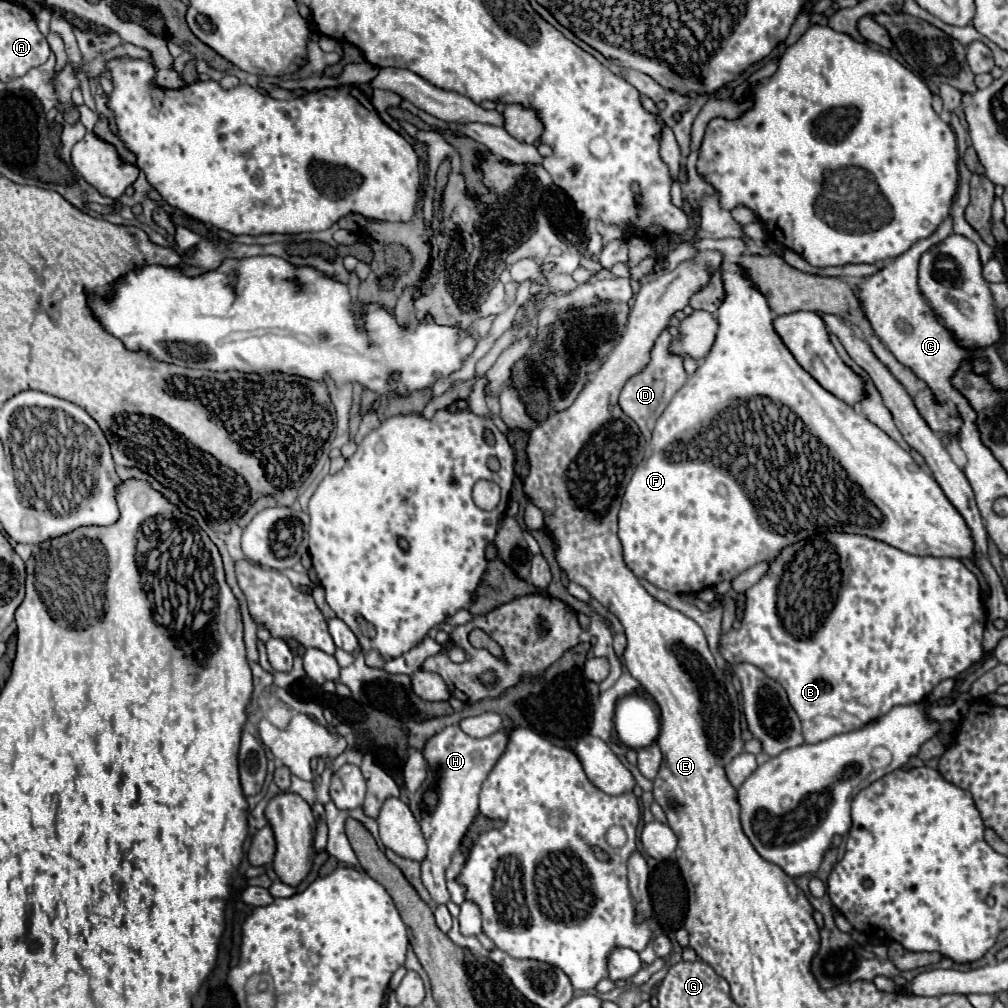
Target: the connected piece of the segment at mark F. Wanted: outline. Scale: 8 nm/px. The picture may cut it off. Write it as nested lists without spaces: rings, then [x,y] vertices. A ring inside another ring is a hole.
[[[722,260],[720,264],[722,282],[724,282],[724,300],[716,312],[718,318],[718,334],[712,346],[712,352],[700,362],[698,370],[688,378],[688,382],[674,394],[668,408],[656,422],[652,432],[652,440],[644,452],[642,462],[636,466],[634,476],[626,488],[620,516],[618,516],[618,538],[622,542],[622,556],[626,566],[636,574],[636,578],[648,580],[656,588],[662,588],[672,594],[690,592],[696,594],[704,588],[712,588],[722,580],[734,580],[744,570],[752,568],[758,562],[774,558],[776,552],[794,544],[796,540],[806,540],[808,536],[818,534],[824,524],[826,532],[850,532],[862,534],[876,540],[882,540],[902,552],[916,556],[936,556],[936,558],[974,558],[974,538],[972,532],[962,518],[962,514],[952,506],[946,498],[934,476],[914,462],[910,452],[902,450],[884,430],[872,424],[864,414],[824,390],[790,354],[790,350],[782,344],[780,336],[776,336],[772,328],[774,314],[768,306],[764,294],[752,284],[746,270],[730,260]]]

